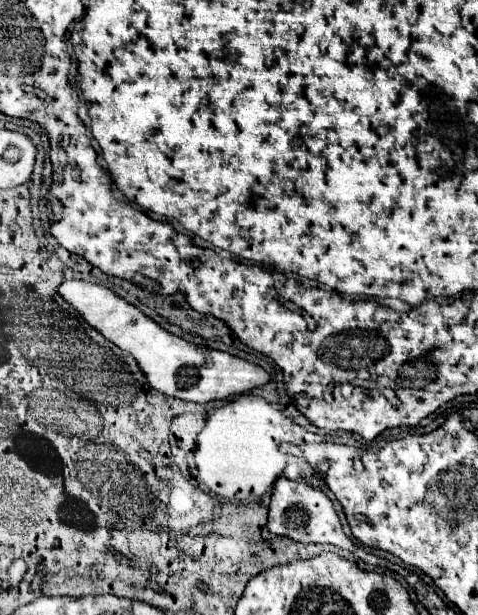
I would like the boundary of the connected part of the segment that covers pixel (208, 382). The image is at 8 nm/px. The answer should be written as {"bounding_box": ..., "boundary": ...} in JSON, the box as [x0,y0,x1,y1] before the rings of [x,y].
{"bounding_box":[57,279,269,403],"boundary":[[[71,279],[63,281],[57,291],[93,329],[107,337],[107,341],[131,353],[145,373],[149,387],[167,397],[193,403],[209,403],[215,399],[225,399],[229,395],[243,395],[269,381],[269,373],[259,365],[253,365],[223,351],[197,347],[193,343],[187,343],[185,339],[167,333],[153,319],[145,317],[137,307],[123,301],[107,287]]]}

